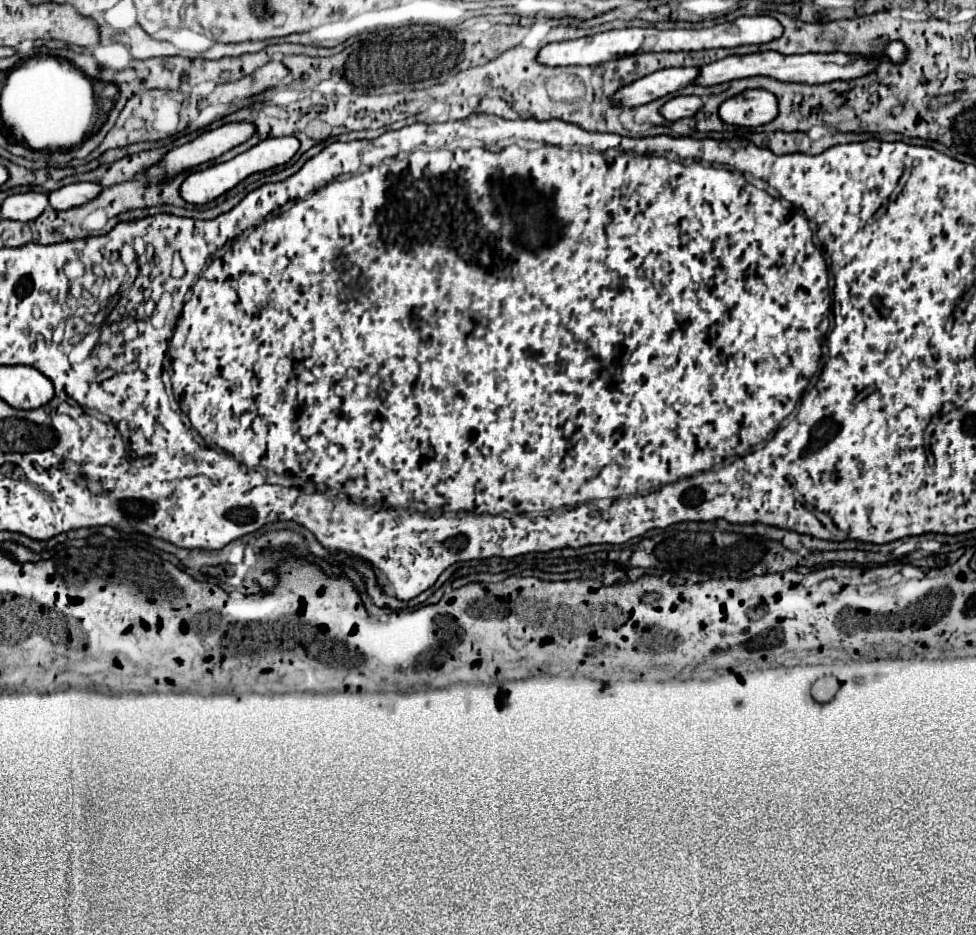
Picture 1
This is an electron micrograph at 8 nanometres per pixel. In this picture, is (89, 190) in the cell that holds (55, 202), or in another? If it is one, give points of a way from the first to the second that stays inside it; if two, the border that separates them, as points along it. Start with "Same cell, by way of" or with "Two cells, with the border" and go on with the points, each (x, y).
Same cell, by way of (72, 194)

